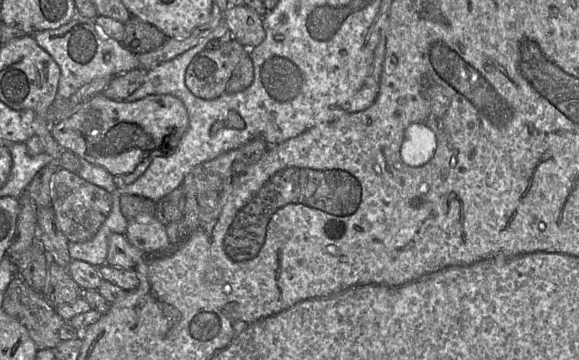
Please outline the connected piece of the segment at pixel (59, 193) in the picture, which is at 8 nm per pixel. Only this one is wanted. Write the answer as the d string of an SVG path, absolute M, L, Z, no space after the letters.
M66 169L56 170L51 181L51 207L56 222L69 242L83 243L98 232L112 209L112 196L101 187L82 179Z

